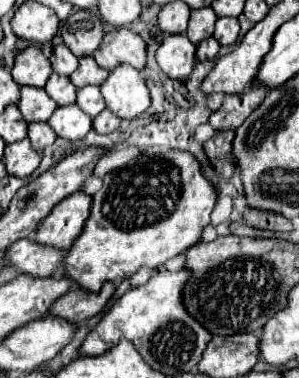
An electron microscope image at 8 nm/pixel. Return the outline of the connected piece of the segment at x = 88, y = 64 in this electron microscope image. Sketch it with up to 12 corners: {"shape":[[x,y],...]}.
{"shape":[[81,57],[69,75],[75,87],[101,85],[109,71]]}

